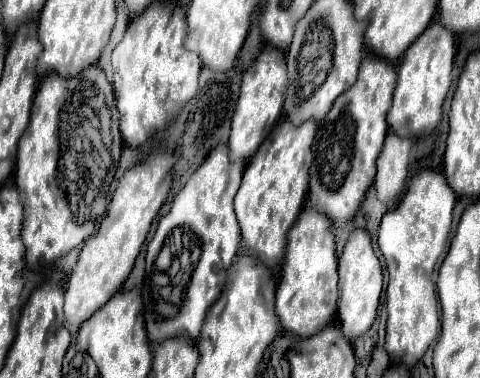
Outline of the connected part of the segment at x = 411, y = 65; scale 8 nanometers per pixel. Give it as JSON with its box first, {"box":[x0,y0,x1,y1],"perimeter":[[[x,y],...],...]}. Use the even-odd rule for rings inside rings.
{"box":[388,22,454,136],"perimeter":[[[432,22],[428,30],[424,30],[424,34],[406,50],[402,64],[398,66],[398,82],[392,108],[388,110],[388,124],[394,134],[420,136],[432,132],[440,124],[442,104],[452,84],[454,52],[454,34],[444,30],[440,22]]]}

